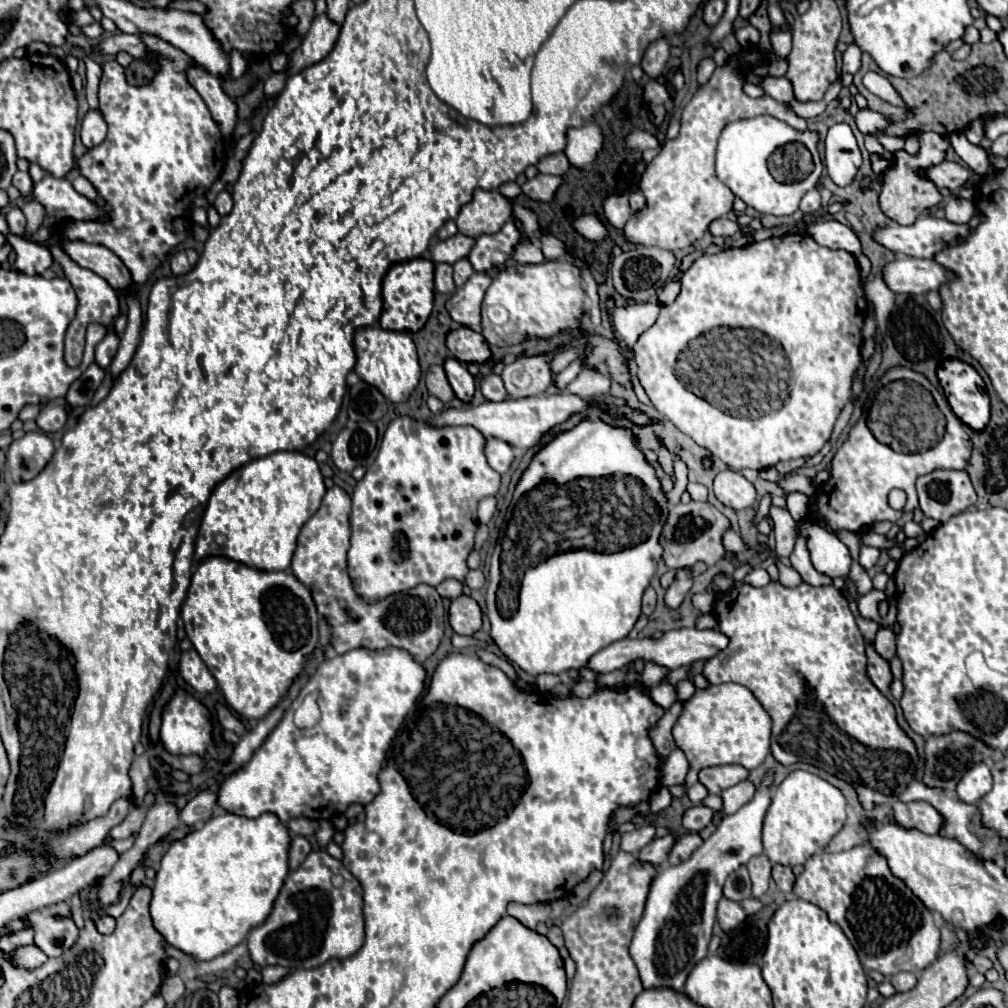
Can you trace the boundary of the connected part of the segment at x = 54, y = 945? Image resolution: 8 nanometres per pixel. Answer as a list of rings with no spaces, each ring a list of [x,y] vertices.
[[[57,902],[53,906],[45,906],[41,910],[29,912],[25,918],[19,920],[23,930],[25,930],[25,920],[29,920],[35,932],[35,944],[47,956],[61,956],[61,952],[65,952],[75,944],[79,934],[71,918],[71,906],[67,902]]]

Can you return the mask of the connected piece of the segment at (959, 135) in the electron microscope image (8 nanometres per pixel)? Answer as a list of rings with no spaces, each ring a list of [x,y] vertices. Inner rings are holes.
[[[953,132],[953,136],[949,136],[953,150],[961,156],[961,160],[967,164],[967,168],[971,168],[975,174],[983,176],[989,170],[989,160],[987,154],[981,146],[973,146],[963,132]]]

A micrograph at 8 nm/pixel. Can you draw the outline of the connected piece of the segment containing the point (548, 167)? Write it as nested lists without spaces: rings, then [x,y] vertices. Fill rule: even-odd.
[[[563,152],[559,154],[551,154],[551,156],[545,156],[539,164],[537,164],[539,172],[541,174],[553,174],[553,176],[565,176],[567,170],[569,170],[569,160]]]

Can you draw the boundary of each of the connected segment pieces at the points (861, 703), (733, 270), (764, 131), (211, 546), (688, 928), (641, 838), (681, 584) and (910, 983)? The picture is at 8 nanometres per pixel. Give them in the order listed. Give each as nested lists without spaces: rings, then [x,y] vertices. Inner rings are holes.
[[[799,536],[795,542],[791,566],[807,584],[787,588],[781,582],[769,582],[763,588],[755,588],[741,582],[733,588],[735,598],[729,602],[729,610],[725,614],[719,608],[721,598],[717,600],[715,612],[719,616],[715,630],[729,638],[729,646],[705,662],[703,676],[709,684],[735,682],[747,686],[755,694],[755,698],[773,718],[771,752],[777,762],[785,766],[807,762],[853,784],[865,810],[885,802],[891,804],[905,790],[905,784],[913,780],[917,750],[905,732],[897,726],[893,704],[867,678],[865,640],[857,628],[849,602],[841,590],[829,586],[833,584],[831,578],[815,570],[811,564],[807,540],[803,536]]]
[[[785,234],[781,238],[753,242],[745,248],[721,250],[713,256],[701,256],[681,274],[681,294],[677,300],[671,306],[661,306],[657,322],[635,342],[637,378],[661,416],[671,420],[699,446],[719,456],[733,470],[771,468],[779,460],[797,460],[817,454],[829,440],[837,416],[851,398],[855,370],[861,366],[859,348],[865,314],[867,300],[861,286],[859,264],[855,256],[845,250],[819,246],[809,234]],[[759,410],[769,412],[769,416],[761,416],[761,420],[737,420],[737,416],[753,418]]]
[[[757,116],[749,120],[737,120],[729,126],[719,136],[719,146],[717,146],[717,176],[723,184],[727,184],[737,198],[741,198],[747,206],[755,208],[759,214],[775,214],[775,216],[785,216],[793,214],[799,208],[799,200],[805,192],[813,190],[819,176],[821,176],[821,160],[817,152],[817,134],[815,132],[797,132],[785,122],[771,118],[771,116]],[[789,142],[799,142],[803,144],[809,152],[813,152],[813,162],[815,170],[811,176],[807,176],[801,182],[791,182],[791,184],[781,184],[777,182],[769,168],[767,160],[769,156],[781,148],[783,144]]]
[[[275,452],[237,468],[213,490],[209,498],[195,544],[195,548],[199,548],[199,556],[195,554],[195,562],[203,562],[211,556],[225,556],[229,560],[265,572],[289,570],[299,530],[317,512],[323,494],[325,484],[319,472],[319,464],[301,452]]]
[[[769,770],[763,776],[753,800],[733,816],[723,816],[717,830],[691,854],[689,860],[677,866],[665,866],[657,870],[649,888],[643,918],[635,928],[629,950],[639,968],[645,988],[669,986],[681,992],[687,974],[693,970],[695,962],[707,956],[707,944],[713,934],[717,902],[723,896],[723,884],[727,880],[727,874],[747,864],[753,856],[763,854],[761,826],[765,812],[771,804],[773,780],[775,774]]]
[[[651,824],[643,826],[643,828],[637,828],[633,832],[625,832],[621,836],[621,850],[629,852],[629,854],[637,854],[643,846],[647,846],[655,836],[655,828]]]
[[[689,570],[677,572],[677,580],[665,592],[665,606],[669,610],[677,610],[681,606],[683,596],[687,594],[689,588],[691,588],[691,574],[689,574]]]
[[[897,972],[897,974],[889,976],[889,982],[895,986],[897,992],[907,992],[917,984],[917,976],[911,972]]]

